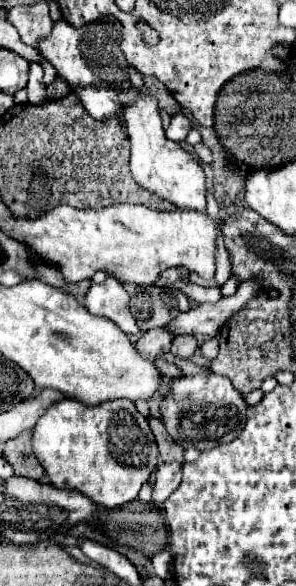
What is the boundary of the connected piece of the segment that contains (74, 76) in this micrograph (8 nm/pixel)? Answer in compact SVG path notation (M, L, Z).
M103 17L81 29L71 27L67 21L57 21L47 39L41 39L41 53L53 63L57 73L73 85L93 85L119 91L125 81L129 81L129 65L121 53L121 33L123 25L115 17Z

